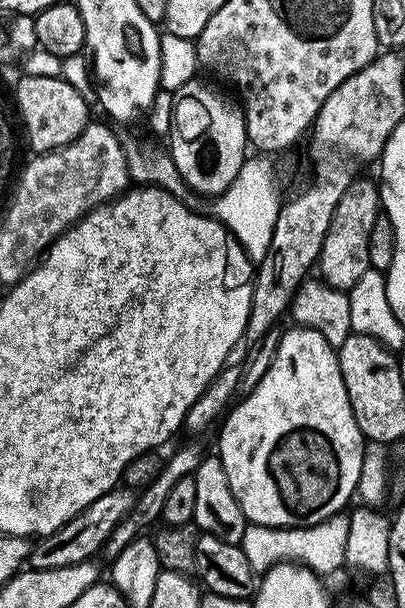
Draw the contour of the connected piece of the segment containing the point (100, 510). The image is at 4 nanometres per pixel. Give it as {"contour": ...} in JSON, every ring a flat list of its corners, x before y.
{"contour":[[126,487,111,489,101,499,89,503,85,511,81,511,69,523,65,523,53,535,40,537,31,546,29,565,31,569,51,569,77,565,82,561,90,561,102,550,103,544,113,535,113,527,124,521,135,505,136,494]]}

